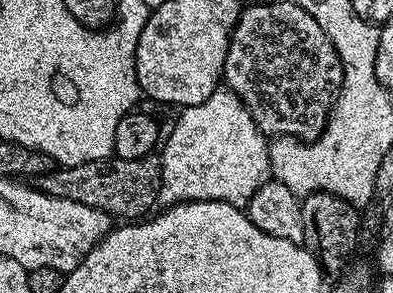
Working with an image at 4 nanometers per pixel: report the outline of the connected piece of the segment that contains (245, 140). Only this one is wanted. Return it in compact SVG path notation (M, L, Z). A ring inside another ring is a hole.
M217 90L209 94L205 102L182 109L178 115L171 133L168 136L166 133L161 144L163 177L159 204L170 206L185 200L216 200L246 205L265 179L265 137L239 95L230 90Z

